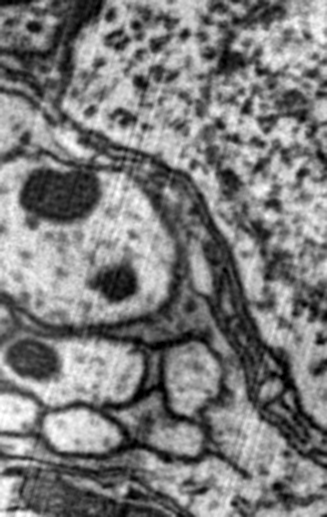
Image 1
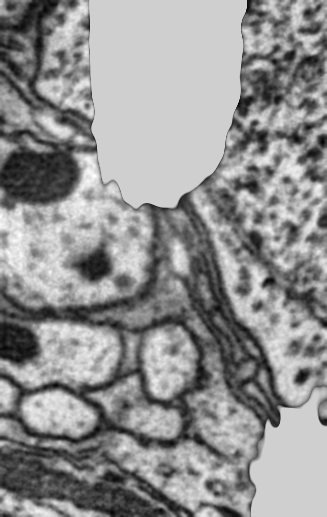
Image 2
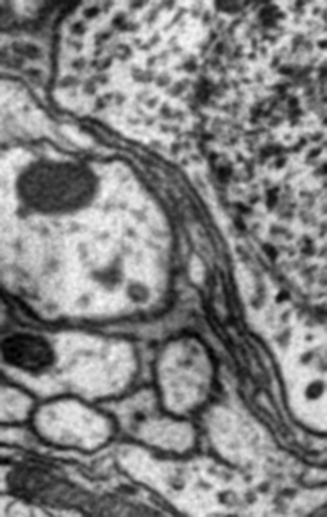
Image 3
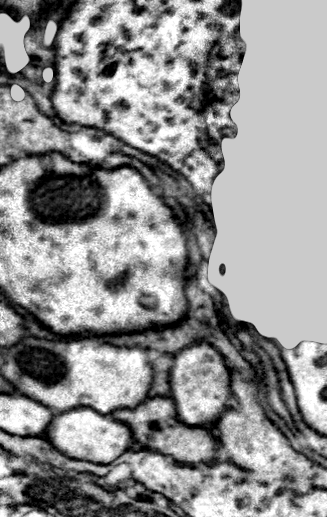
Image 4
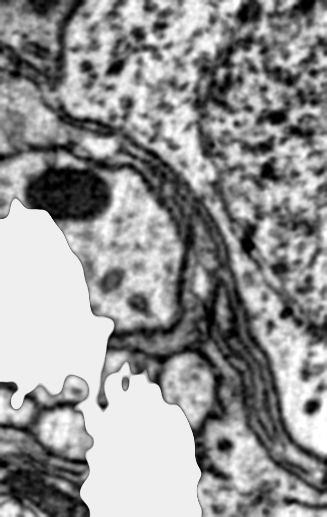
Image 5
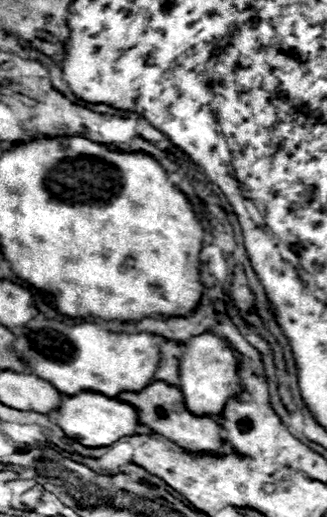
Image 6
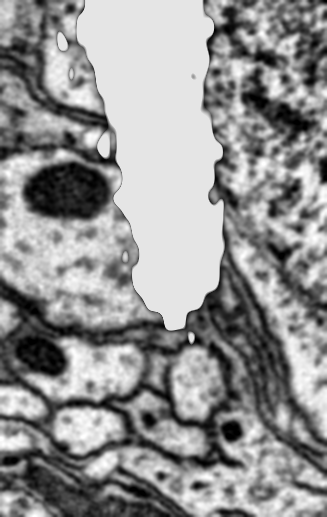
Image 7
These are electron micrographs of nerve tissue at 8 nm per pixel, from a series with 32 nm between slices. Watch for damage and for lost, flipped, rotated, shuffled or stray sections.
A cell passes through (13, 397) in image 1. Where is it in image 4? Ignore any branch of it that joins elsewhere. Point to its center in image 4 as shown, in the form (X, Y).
(14, 414)

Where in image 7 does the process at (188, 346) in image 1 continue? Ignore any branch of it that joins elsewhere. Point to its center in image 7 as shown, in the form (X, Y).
(197, 386)

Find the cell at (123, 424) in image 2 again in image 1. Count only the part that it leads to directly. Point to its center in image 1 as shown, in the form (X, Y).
(147, 420)

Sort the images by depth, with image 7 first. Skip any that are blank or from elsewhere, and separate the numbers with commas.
7, 6, 5, 4, 3, 2, 1

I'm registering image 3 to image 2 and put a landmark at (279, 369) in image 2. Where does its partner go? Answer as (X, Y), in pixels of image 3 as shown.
(291, 383)

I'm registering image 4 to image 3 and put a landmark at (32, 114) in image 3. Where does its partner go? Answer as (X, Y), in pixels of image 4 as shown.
(37, 126)

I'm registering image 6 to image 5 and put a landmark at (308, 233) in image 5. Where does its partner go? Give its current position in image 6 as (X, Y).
(322, 211)

